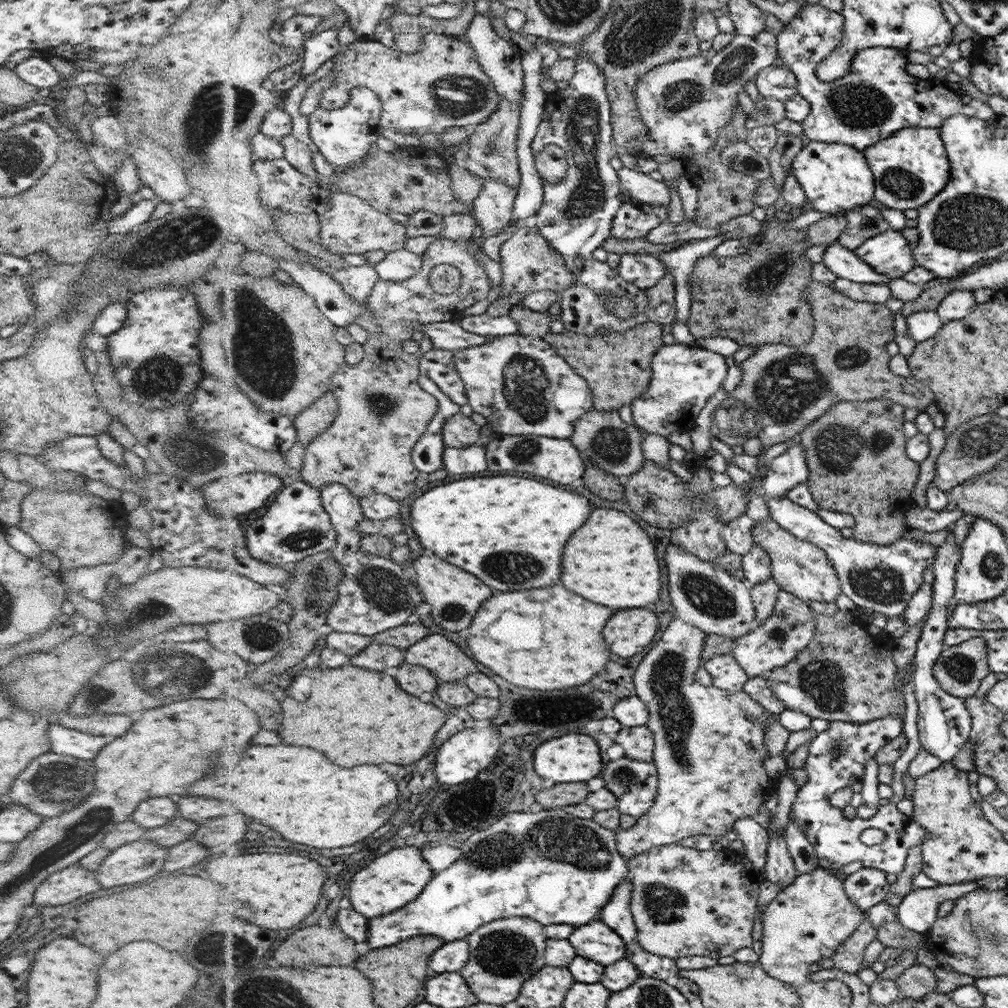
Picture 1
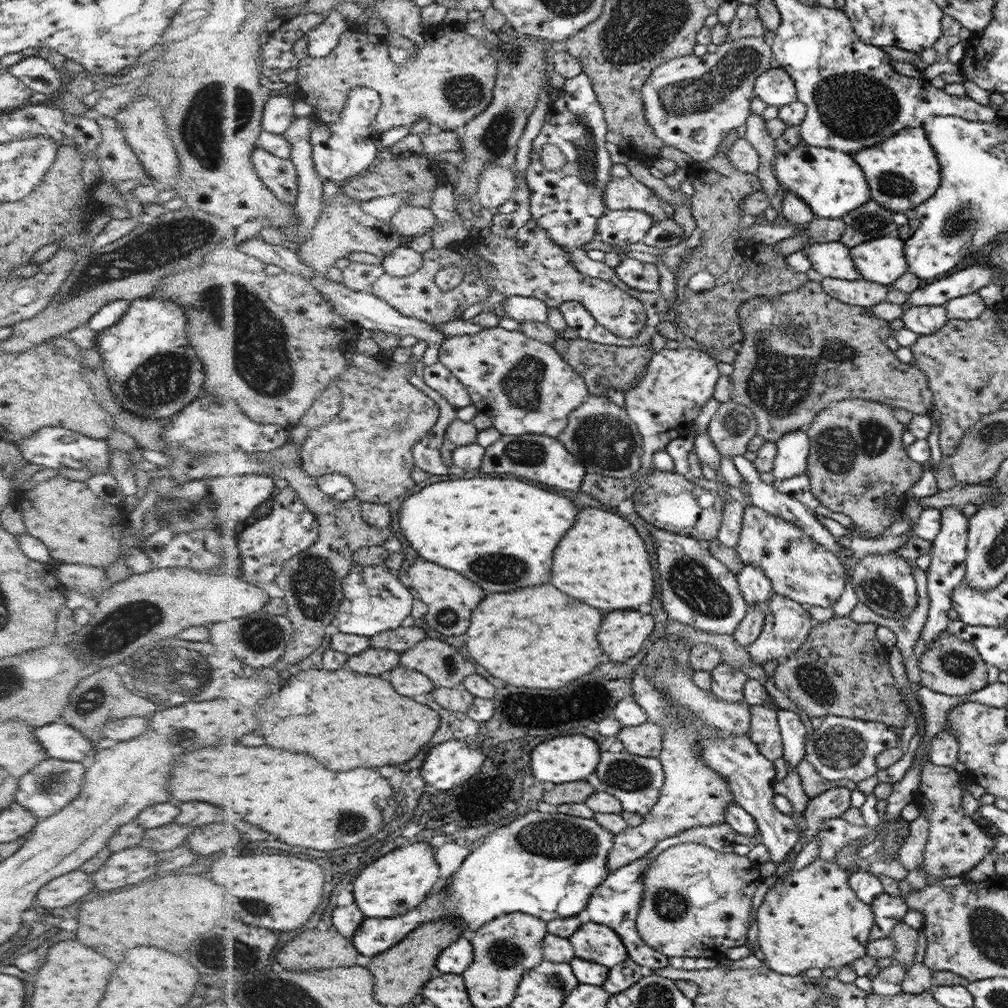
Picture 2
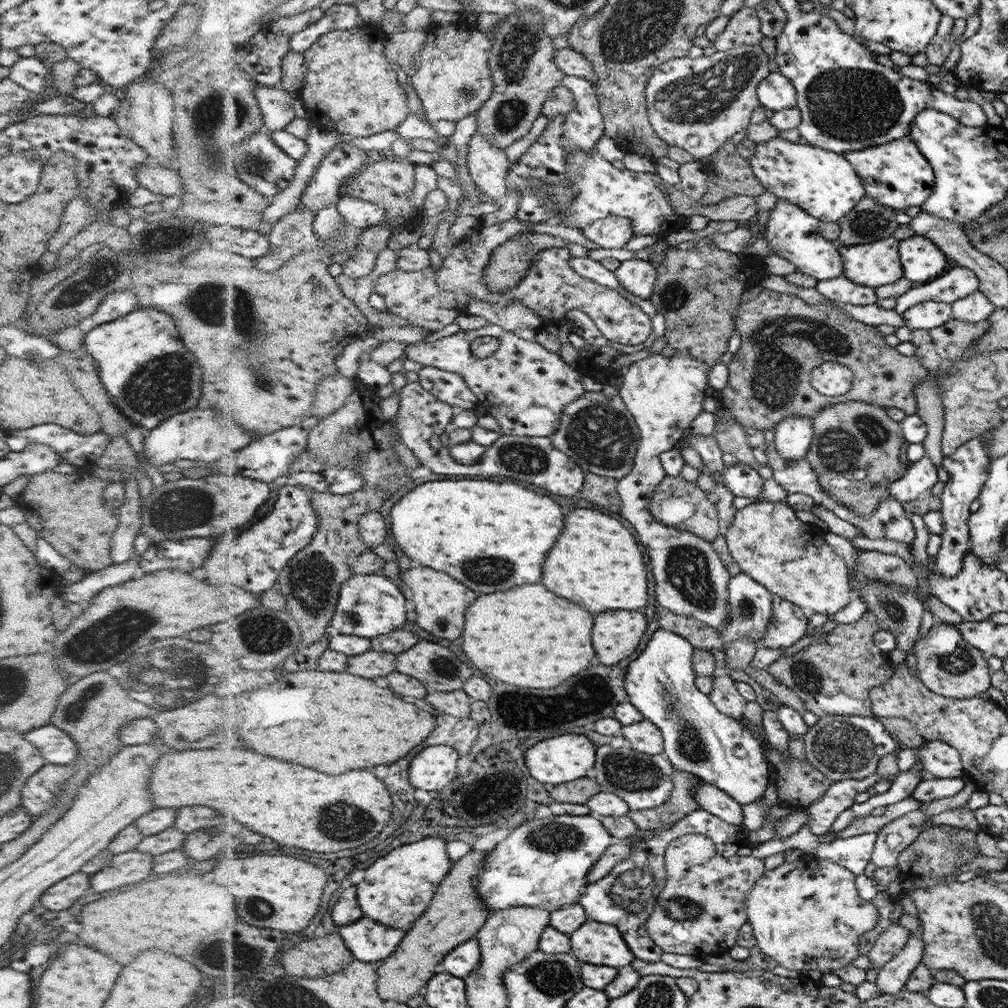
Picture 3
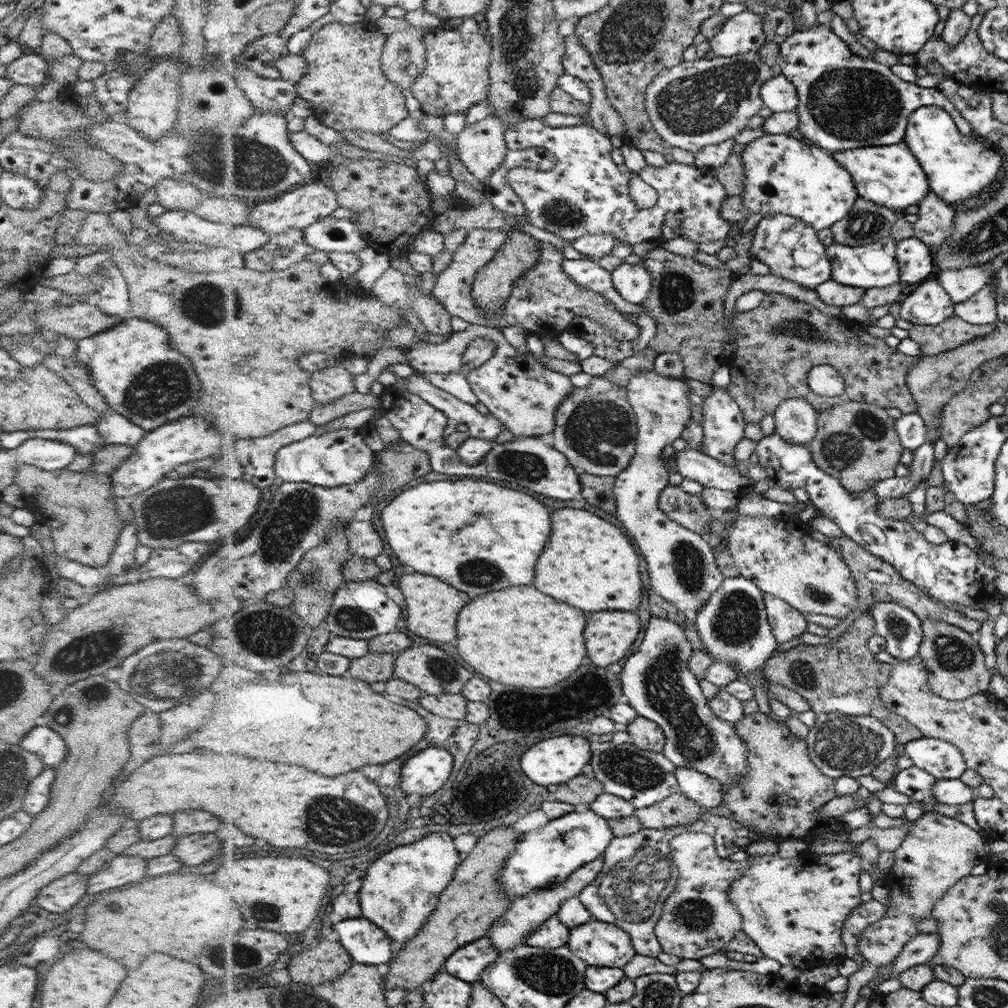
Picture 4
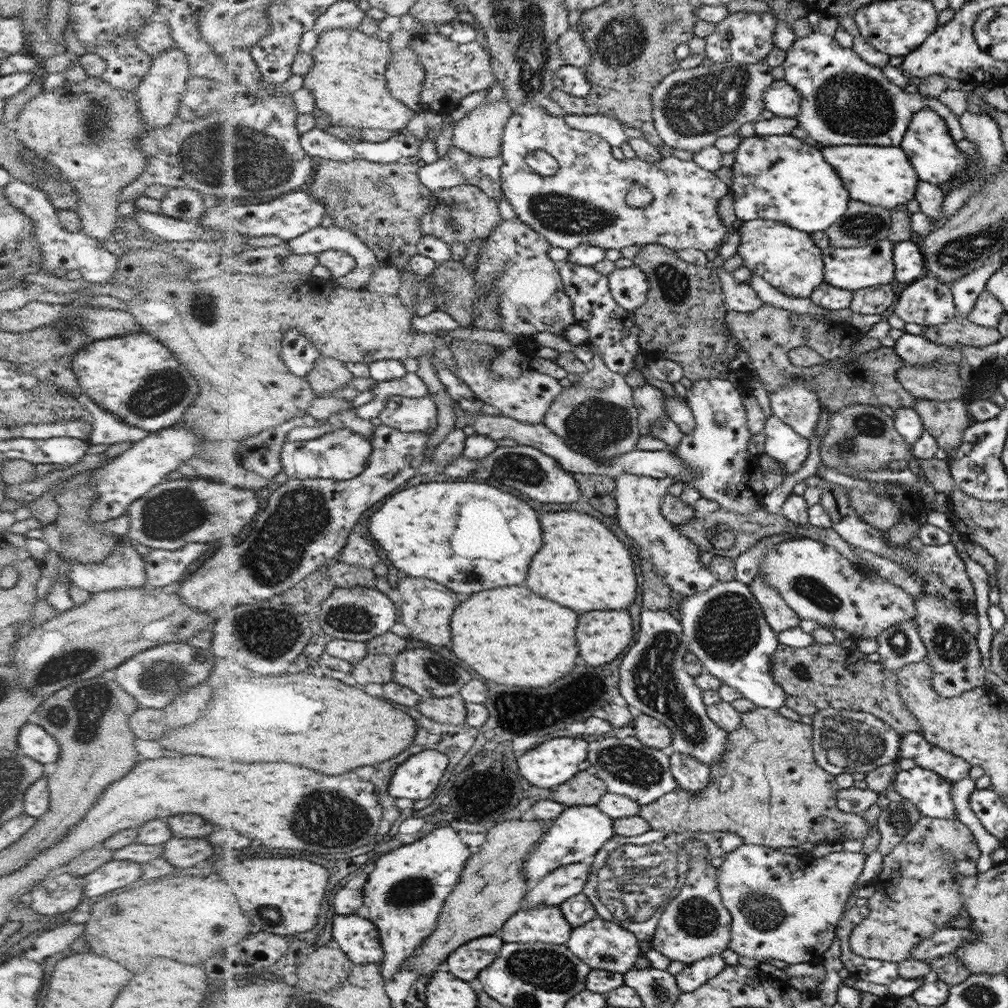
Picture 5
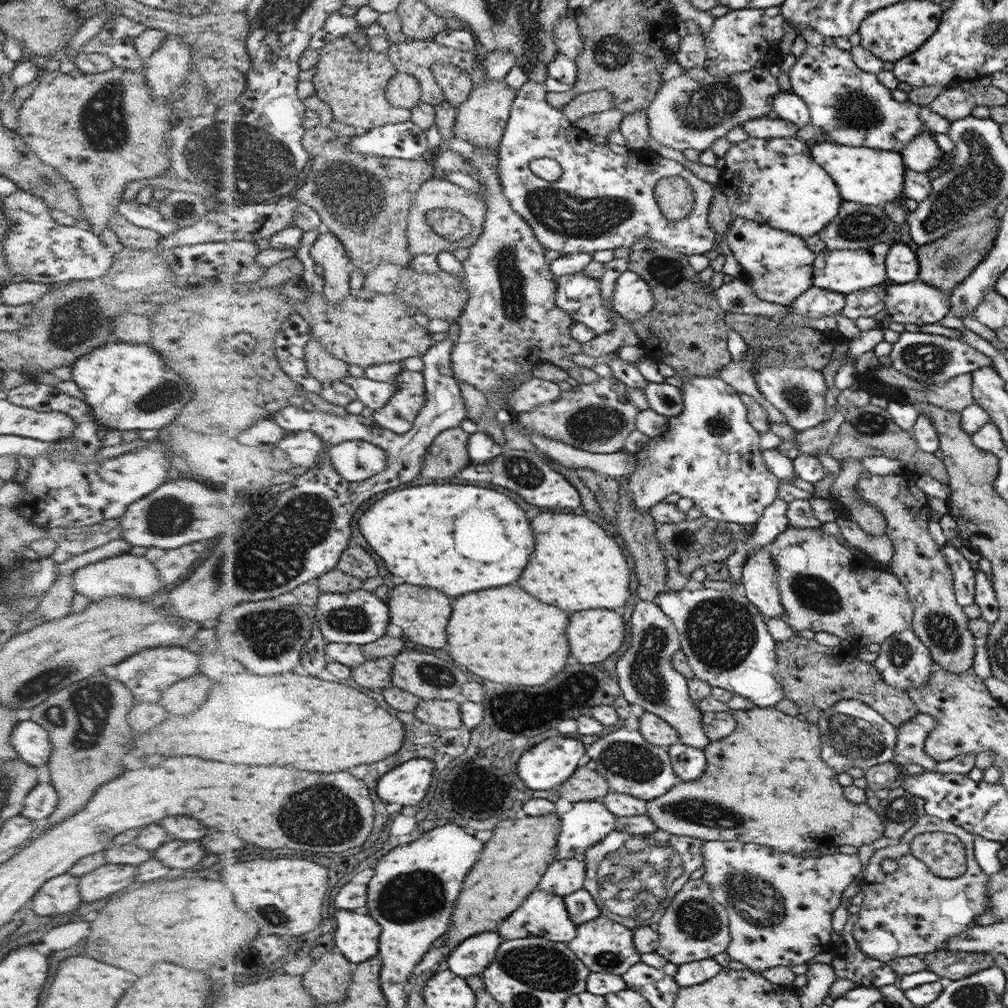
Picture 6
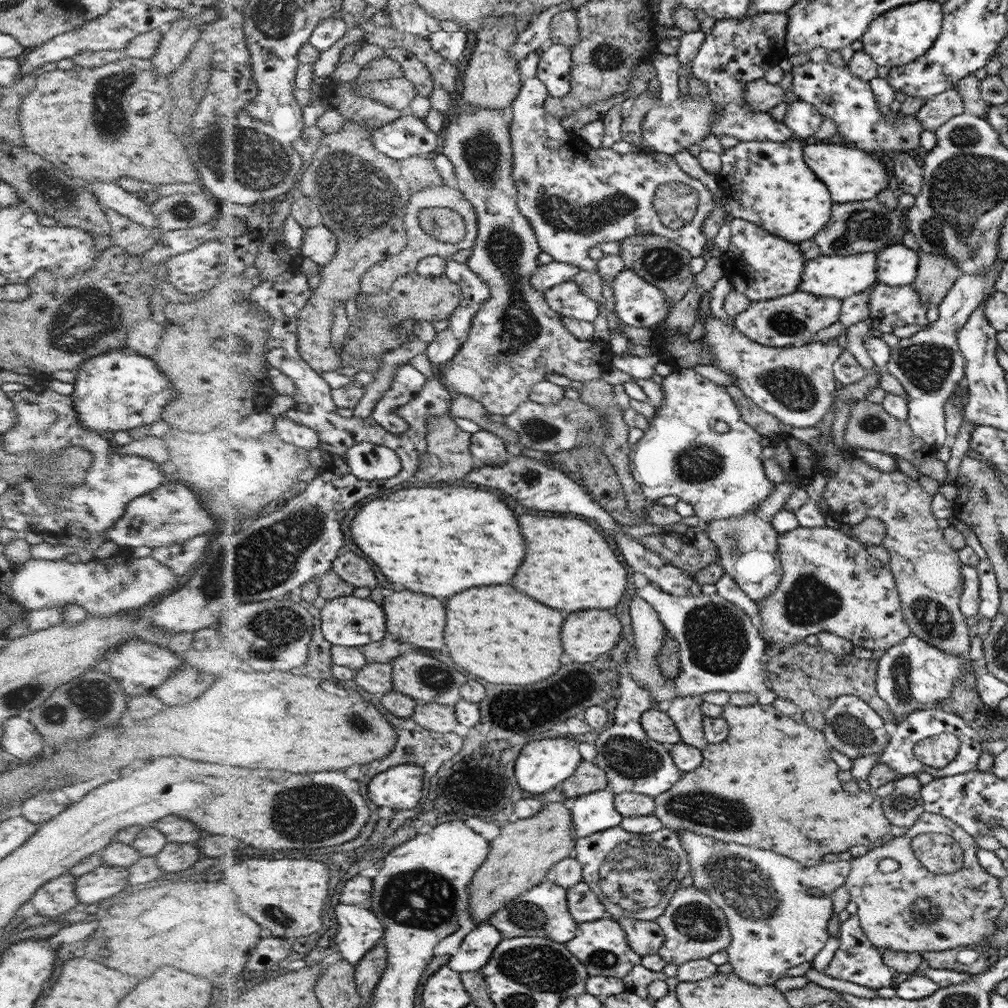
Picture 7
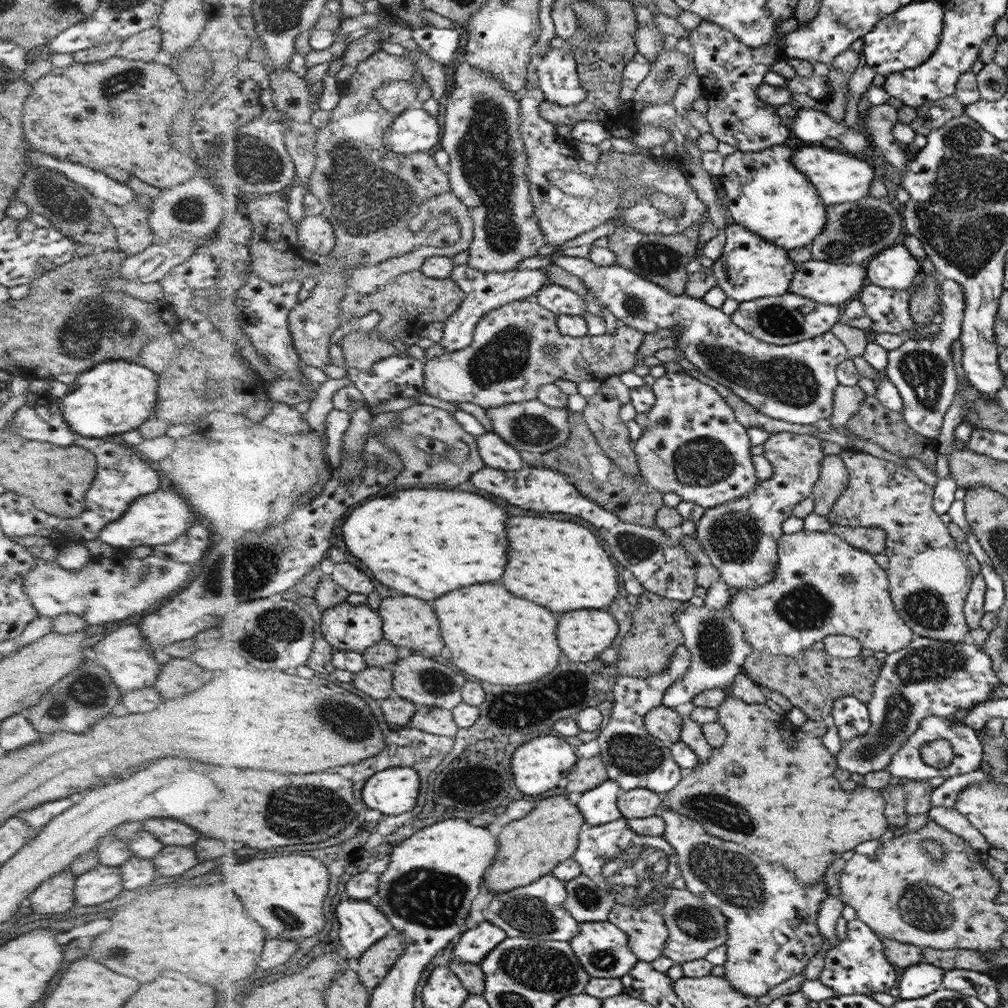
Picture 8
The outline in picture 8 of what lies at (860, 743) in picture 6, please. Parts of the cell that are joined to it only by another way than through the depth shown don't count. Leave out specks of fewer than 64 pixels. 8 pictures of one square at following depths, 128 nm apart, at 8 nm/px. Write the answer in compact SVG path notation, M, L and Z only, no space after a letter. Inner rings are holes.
M840 697L834 701L832 720L841 742L850 742L872 730L870 708L856 697Z

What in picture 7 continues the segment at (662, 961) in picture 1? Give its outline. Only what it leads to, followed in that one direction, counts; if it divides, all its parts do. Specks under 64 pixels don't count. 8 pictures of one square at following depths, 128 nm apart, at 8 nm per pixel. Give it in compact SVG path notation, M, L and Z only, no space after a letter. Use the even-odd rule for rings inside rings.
M623 827L579 838L575 842L576 859L583 863L583 882L604 904L608 916L632 914L640 920L656 920L668 906L672 892L691 871L691 859L680 842L680 834L666 827L650 834L636 834Z

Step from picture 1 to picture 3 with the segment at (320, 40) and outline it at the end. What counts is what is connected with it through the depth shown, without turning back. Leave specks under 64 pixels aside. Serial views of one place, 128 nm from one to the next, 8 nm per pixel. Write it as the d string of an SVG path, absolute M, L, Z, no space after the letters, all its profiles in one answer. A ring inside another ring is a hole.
M336 4L325 11L325 16L320 22L295 34L291 40L292 50L305 53L314 48L324 34L334 30L356 29L360 23L360 12L354 4Z

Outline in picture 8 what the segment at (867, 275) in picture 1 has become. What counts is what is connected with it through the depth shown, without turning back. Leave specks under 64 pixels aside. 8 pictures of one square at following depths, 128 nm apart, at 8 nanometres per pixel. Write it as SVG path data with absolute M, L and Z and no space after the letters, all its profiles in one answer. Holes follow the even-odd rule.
M730 222L725 230L726 245L712 270L718 287L724 290L727 298L741 303L788 293L797 266L789 252L782 246L776 246L755 232L747 230L739 223Z

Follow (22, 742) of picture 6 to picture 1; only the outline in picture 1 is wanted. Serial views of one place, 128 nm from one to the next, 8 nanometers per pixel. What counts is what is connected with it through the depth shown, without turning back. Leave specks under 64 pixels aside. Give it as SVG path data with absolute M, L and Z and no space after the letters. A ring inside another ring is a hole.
M52 722L48 728L50 750L58 754L70 755L82 760L92 760L106 745L104 736L66 728Z

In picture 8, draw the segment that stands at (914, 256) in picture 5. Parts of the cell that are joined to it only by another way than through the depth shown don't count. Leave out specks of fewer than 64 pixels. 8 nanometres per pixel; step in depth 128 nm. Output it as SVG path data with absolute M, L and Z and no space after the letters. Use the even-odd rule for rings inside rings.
M892 246L866 262L868 280L882 288L908 289L912 285L920 263L908 247Z

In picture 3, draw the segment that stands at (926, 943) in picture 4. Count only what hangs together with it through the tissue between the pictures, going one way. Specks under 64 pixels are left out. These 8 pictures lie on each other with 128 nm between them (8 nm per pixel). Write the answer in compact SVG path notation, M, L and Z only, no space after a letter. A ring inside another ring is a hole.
M911 936L898 956L891 958L878 970L876 986L884 994L896 994L905 988L910 973L922 962L924 940Z

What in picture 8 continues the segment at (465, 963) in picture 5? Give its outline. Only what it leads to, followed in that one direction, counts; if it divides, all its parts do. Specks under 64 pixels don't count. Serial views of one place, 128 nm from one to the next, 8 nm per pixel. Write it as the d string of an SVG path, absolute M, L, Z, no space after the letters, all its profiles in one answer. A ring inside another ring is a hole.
M480 922L476 927L466 929L457 939L454 955L458 956L462 962L480 964L507 937L507 932L494 923Z

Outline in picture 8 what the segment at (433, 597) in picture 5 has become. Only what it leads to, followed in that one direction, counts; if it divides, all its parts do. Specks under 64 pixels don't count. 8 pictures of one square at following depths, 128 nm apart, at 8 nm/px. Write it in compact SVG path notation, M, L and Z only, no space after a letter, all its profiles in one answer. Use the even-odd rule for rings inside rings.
M390 596L383 599L378 612L384 617L385 639L389 639L398 647L410 647L414 654L426 654L440 659L438 654L446 648L442 640L442 622L428 600L412 596Z

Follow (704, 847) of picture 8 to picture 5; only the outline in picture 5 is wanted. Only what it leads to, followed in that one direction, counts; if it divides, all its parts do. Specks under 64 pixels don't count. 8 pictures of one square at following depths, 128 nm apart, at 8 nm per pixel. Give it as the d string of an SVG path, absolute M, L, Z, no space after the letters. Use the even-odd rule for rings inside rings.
M744 843L723 857L724 862L718 871L724 870L724 874L720 874L720 882L724 882L724 902L728 902L728 910L736 914L736 942L732 942L728 949L759 962L774 958L789 965L802 962L821 964L826 950L836 938L836 922L842 918L848 898L852 896L864 868L862 853L840 851L823 858L796 857L772 847Z

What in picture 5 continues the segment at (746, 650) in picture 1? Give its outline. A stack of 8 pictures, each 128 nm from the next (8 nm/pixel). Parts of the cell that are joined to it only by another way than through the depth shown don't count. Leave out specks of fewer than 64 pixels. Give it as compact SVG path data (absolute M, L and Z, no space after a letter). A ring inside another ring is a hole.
M754 578L749 585L753 595L763 608L767 624L776 634L780 634L799 627L801 619L794 610L787 606L787 602L774 588L765 584L760 578Z

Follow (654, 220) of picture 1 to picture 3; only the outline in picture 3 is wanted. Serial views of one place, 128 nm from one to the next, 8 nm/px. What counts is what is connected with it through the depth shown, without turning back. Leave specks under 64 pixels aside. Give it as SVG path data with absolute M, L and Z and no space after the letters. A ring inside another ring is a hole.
M620 216L594 221L582 231L586 239L603 249L624 248L632 238L635 238L632 219Z

